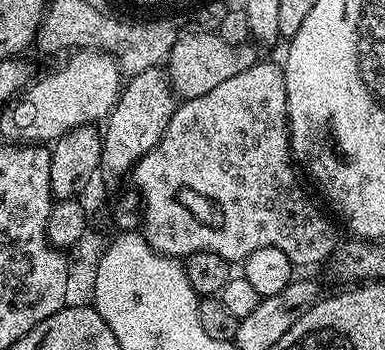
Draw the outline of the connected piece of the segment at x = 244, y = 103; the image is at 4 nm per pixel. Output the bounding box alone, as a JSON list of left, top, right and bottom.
[133,61,337,267]

